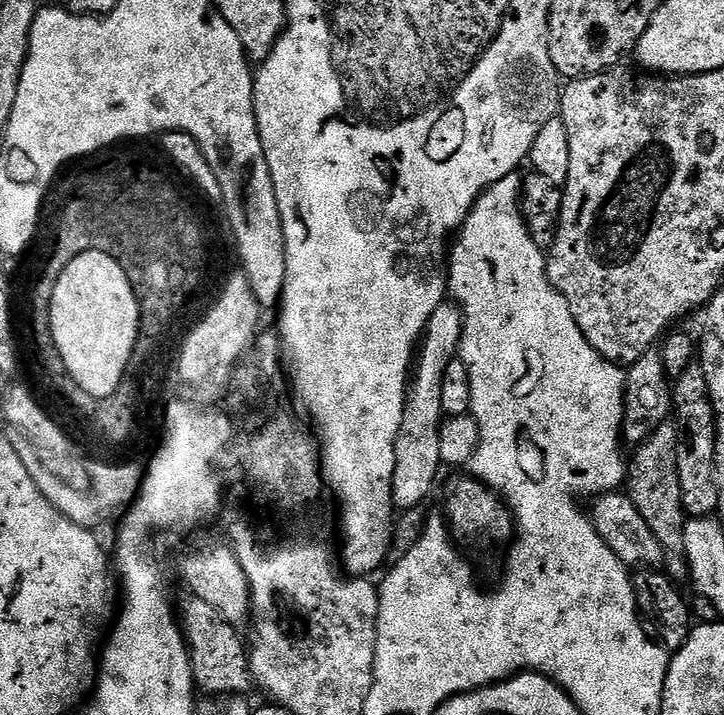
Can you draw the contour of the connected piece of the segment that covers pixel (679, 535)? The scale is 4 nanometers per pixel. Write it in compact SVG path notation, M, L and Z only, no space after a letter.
M665 422L656 427L630 456L627 465L626 495L638 506L638 514L646 518L646 526L654 530L654 538L664 551L663 571L673 582L687 581L688 559L686 558L686 538L684 525L686 513L682 506L682 486L678 482L678 438L680 432L675 423Z

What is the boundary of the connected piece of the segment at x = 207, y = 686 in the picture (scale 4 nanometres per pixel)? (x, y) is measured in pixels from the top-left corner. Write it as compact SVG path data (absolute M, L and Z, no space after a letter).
M189 595L188 601L184 604L184 612L182 608L182 631L185 640L188 641L188 657L192 663L192 679L195 680L197 689L201 693L210 696L230 696L233 694L247 693L248 687L253 687L252 667L248 664L250 655L249 649L246 647L246 640L239 636L237 625L226 622L226 618L222 618L222 614L218 614L218 610L214 606L210 606L207 602L202 602L202 598Z

